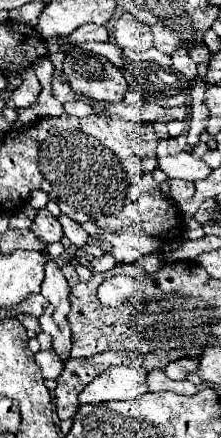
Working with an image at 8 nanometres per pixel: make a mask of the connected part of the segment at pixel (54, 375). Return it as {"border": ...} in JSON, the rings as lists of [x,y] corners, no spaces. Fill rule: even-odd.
{"border":[[[54,349],[38,351],[36,353],[36,363],[40,365],[44,379],[58,379],[58,375],[64,369],[64,361],[58,357],[58,353],[54,353]]]}

